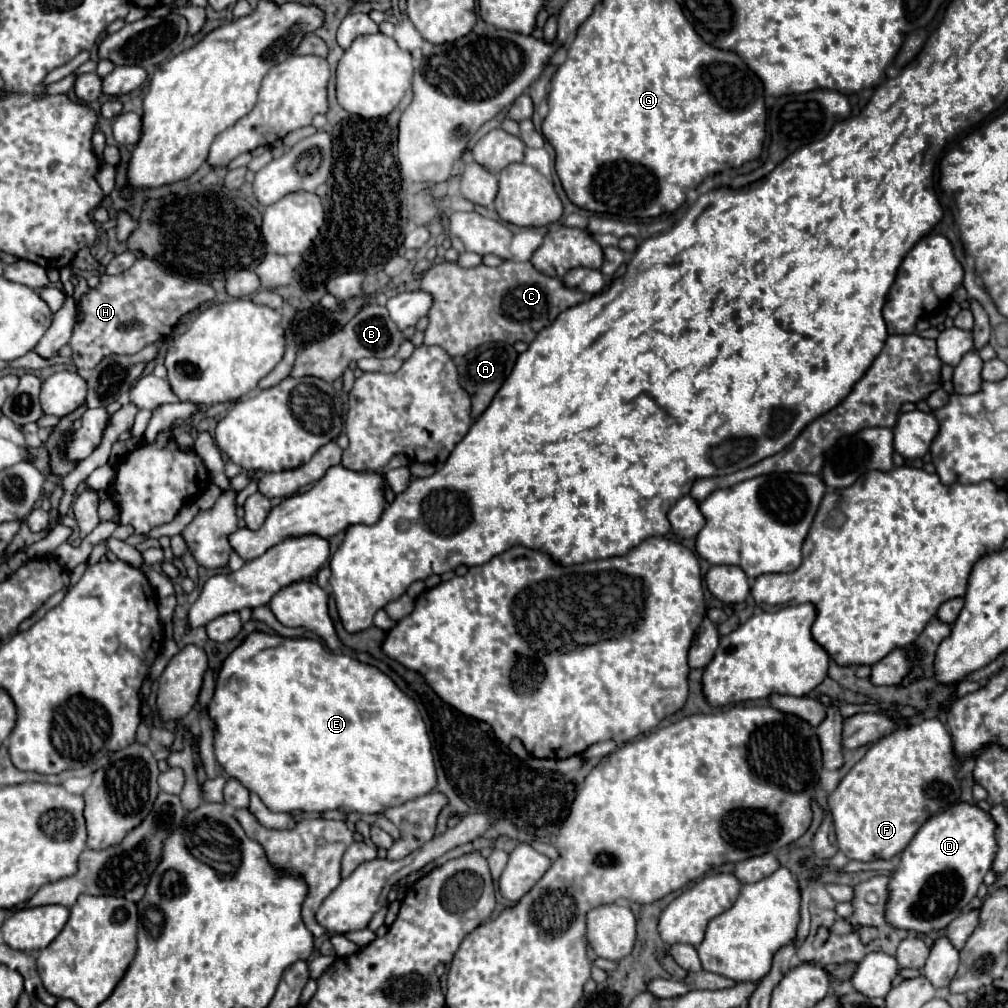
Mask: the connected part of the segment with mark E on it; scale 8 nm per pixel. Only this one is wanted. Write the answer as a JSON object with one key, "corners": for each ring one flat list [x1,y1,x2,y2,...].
{"corners":[[252,633,246,641,222,663,222,669,216,679,214,699,208,703,208,713,216,721,216,739,214,739,214,753,218,763,222,765,224,773,238,779,246,789,260,795,262,803,270,811,304,811,304,813,324,813,330,809,338,809,342,813,382,813,390,807,402,805,416,797,422,797,436,787,436,765,432,755,432,741,428,737,426,723,416,707,416,701,408,697,386,673,376,669,374,665,360,663,348,655,336,655,328,651,320,641,314,639,290,639,280,635,266,635,266,633]]}

